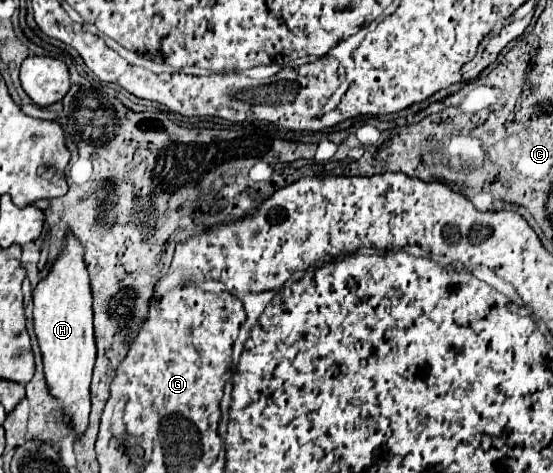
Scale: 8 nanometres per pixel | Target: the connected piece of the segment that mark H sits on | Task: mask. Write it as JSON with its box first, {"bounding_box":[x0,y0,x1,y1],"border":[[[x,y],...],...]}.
{"bounding_box":[32,232,96,434],"border":[[[68,232],[64,250],[54,260],[48,276],[38,282],[32,292],[34,330],[44,358],[44,376],[50,394],[64,402],[64,414],[72,422],[76,434],[82,434],[82,430],[86,430],[88,426],[90,378],[96,360],[96,342],[92,328],[92,290],[82,248],[82,242]]]}

